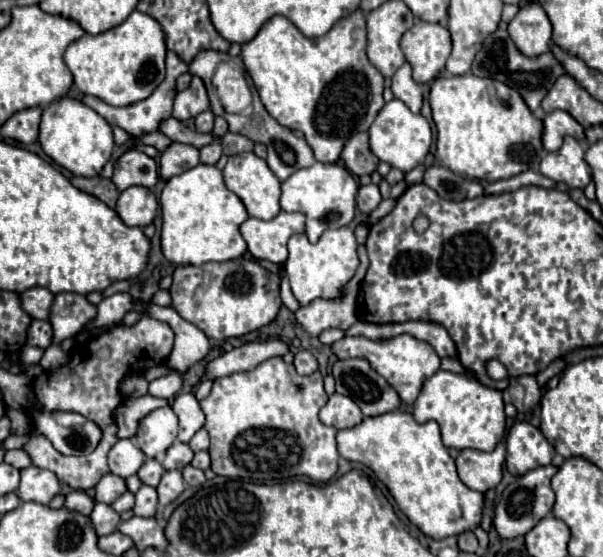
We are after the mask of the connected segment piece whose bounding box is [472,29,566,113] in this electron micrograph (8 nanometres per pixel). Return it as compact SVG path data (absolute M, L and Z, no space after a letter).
M500 29L484 41L480 53L476 55L476 59L472 63L472 73L478 75L478 77L498 79L498 81L506 83L508 87L518 89L518 93L524 97L524 101L528 103L528 107L534 113L540 109L540 103L542 103L544 95L550 91L552 83L560 75L566 75L562 63L552 55L552 51L546 51L544 55L538 55L538 57L526 57L516 49L510 35L506 31L500 31Z

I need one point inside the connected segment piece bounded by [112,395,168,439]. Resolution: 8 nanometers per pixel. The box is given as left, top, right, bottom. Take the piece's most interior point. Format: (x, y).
(126, 417)

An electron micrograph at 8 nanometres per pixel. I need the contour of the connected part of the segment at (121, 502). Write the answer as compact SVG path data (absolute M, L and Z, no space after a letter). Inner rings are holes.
M126 491L124 495L120 495L120 497L112 503L112 509L114 509L116 513L122 513L122 511L132 509L132 507L134 507L134 493L130 493L130 491Z

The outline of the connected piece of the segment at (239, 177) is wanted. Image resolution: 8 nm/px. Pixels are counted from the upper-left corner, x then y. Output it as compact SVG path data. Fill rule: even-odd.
M252 151L250 153L236 153L236 155L228 157L228 163L222 173L224 173L226 187L242 199L250 217L274 219L280 213L280 203L278 203L280 201L280 179L270 171L270 167L264 159L260 159Z

